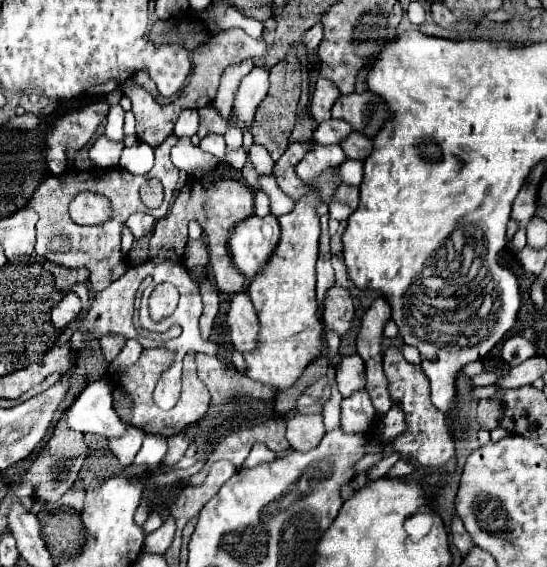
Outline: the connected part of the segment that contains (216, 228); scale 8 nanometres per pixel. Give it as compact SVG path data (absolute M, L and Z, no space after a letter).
M188 179L184 187L180 189L180 195L176 197L170 213L157 221L150 236L148 259L156 265L160 261L172 261L172 263L182 263L182 255L188 243L188 223L194 219L202 225L206 237L208 237L208 253L210 253L210 265L214 269L214 277L218 283L218 289L224 289L224 293L232 295L244 289L244 275L236 271L230 251L228 251L228 239L232 233L234 223L244 221L252 215L254 209L254 195L250 187L246 187L240 181L234 179L218 179L210 187L204 189L202 181L198 179Z

